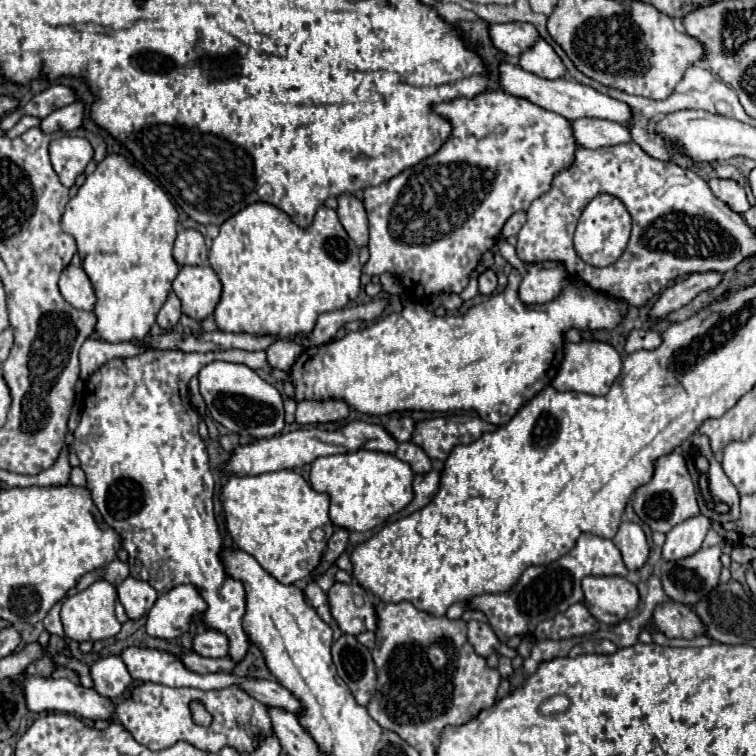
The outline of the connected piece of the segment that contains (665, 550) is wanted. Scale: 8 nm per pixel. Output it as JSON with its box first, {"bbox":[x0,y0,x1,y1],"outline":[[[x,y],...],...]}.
{"bbox":[662,516,710,562],"outline":[[[696,516],[674,526],[666,534],[666,542],[662,546],[662,560],[670,562],[696,554],[702,546],[708,528],[710,528],[710,520],[706,516]]]}

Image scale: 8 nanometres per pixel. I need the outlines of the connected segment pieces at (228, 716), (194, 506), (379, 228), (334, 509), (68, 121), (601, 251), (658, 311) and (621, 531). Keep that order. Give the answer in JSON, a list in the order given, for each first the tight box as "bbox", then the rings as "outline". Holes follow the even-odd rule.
[{"bbox":[116,682,272,754],"outline":[[[144,682],[132,688],[130,696],[118,704],[116,716],[134,740],[150,750],[164,750],[178,740],[184,740],[204,752],[220,752],[224,746],[230,746],[240,754],[248,754],[248,750],[256,750],[256,742],[260,742],[260,738],[268,738],[268,734],[272,734],[268,708],[238,686],[204,692],[196,688],[170,688],[156,682]],[[192,700],[200,700],[208,708],[212,714],[210,726],[198,726],[192,722]]]},{"bbox":[74,350,272,660],"outline":[[[146,350],[134,358],[114,358],[110,362],[106,362],[90,380],[88,380],[88,390],[86,390],[86,398],[84,398],[84,410],[82,410],[82,420],[78,424],[78,428],[74,430],[74,448],[76,448],[76,454],[80,458],[80,466],[86,474],[86,488],[92,492],[92,500],[96,504],[96,508],[100,510],[100,514],[104,516],[106,524],[110,528],[114,528],[120,536],[122,536],[122,548],[128,552],[128,564],[130,564],[130,574],[136,578],[136,580],[144,580],[148,582],[158,594],[164,594],[180,584],[194,584],[202,598],[206,600],[208,604],[208,610],[202,614],[204,622],[208,628],[212,630],[218,630],[218,632],[224,632],[230,640],[230,658],[232,660],[244,660],[246,652],[248,652],[248,636],[242,628],[242,618],[244,618],[244,612],[246,612],[246,592],[244,592],[244,586],[242,582],[230,578],[226,572],[224,572],[224,566],[220,562],[220,550],[222,550],[222,536],[218,532],[218,522],[216,522],[216,516],[214,516],[214,478],[212,478],[212,472],[210,472],[210,466],[208,466],[208,450],[206,450],[206,442],[200,438],[198,434],[198,422],[200,422],[200,416],[196,410],[192,410],[190,406],[190,396],[188,396],[188,382],[192,376],[196,376],[202,366],[214,362],[214,360],[226,360],[226,362],[238,362],[238,364],[246,364],[250,366],[252,370],[266,370],[266,372],[272,372],[272,368],[268,366],[268,360],[266,360],[266,352],[246,352],[246,350],[224,350],[224,352],[180,352],[180,350]]]},{"bbox":[362,90,578,302],"outline":[[[502,90],[484,92],[470,100],[456,98],[442,102],[434,110],[452,122],[452,136],[444,146],[434,156],[388,182],[364,190],[364,206],[370,222],[370,260],[362,270],[368,276],[380,276],[382,272],[394,274],[414,302],[424,302],[428,296],[440,292],[460,294],[482,254],[494,246],[504,222],[514,212],[528,210],[536,198],[546,194],[552,188],[554,176],[574,164],[578,150],[570,120]]]},{"bbox":[310,450,414,532],"outline":[[[356,450],[356,452],[316,458],[310,470],[312,488],[318,492],[326,492],[332,498],[330,502],[332,522],[352,532],[370,532],[374,528],[380,528],[392,514],[398,514],[404,506],[408,506],[408,502],[412,502],[412,478],[414,478],[414,472],[408,466],[408,462],[398,460],[394,454],[372,452],[372,450]]]},{"bbox":[40,102,84,134],"outline":[[[82,102],[68,104],[60,110],[54,110],[50,116],[46,116],[40,122],[40,130],[44,130],[44,134],[52,134],[52,132],[58,132],[58,130],[72,132],[72,130],[80,128],[82,114],[84,114],[84,104]]]},{"bbox":[574,194,632,266],"outline":[[[598,194],[584,209],[574,233],[574,248],[578,256],[592,266],[610,266],[624,252],[632,230],[632,218],[626,206],[612,194]]]},{"bbox":[648,272,722,322],"outline":[[[704,272],[704,274],[690,274],[686,280],[676,282],[674,286],[666,288],[660,298],[654,302],[654,306],[648,312],[648,320],[658,322],[666,314],[686,306],[690,300],[694,300],[696,294],[716,288],[722,280],[720,272]]]},{"bbox":[614,522,648,570],"outline":[[[622,522],[614,536],[614,546],[620,550],[628,570],[638,570],[644,566],[644,550],[648,550],[648,542],[638,524]]]}]

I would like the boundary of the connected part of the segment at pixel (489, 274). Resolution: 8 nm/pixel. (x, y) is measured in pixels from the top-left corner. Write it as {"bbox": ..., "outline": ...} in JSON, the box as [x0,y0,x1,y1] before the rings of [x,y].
{"bbox":[478,268,496,294],"outline":[[[488,268],[478,276],[478,292],[492,294],[494,290],[496,290],[496,272],[492,268]]]}

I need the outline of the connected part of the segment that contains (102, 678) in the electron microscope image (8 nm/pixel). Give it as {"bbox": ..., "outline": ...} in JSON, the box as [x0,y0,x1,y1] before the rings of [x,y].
{"bbox":[90,656,132,699],"outline":[[[108,656],[90,664],[90,676],[97,692],[111,699],[125,695],[132,684],[120,656]]]}

